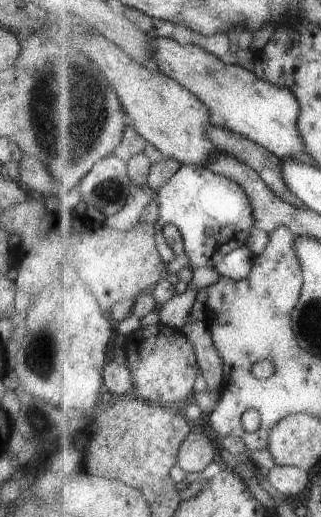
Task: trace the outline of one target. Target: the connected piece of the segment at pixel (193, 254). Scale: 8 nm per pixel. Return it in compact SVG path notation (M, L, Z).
M183 165L174 177L163 185L157 194L158 199L158 219L155 228L157 229L157 248L165 263L170 263L176 259L176 253L168 245L162 229L170 223L175 225L183 239L183 251L187 256L187 267L191 272L201 267L215 268L227 257L231 251L246 245L248 233L256 225L255 211L244 188L228 176L217 174L201 165Z

